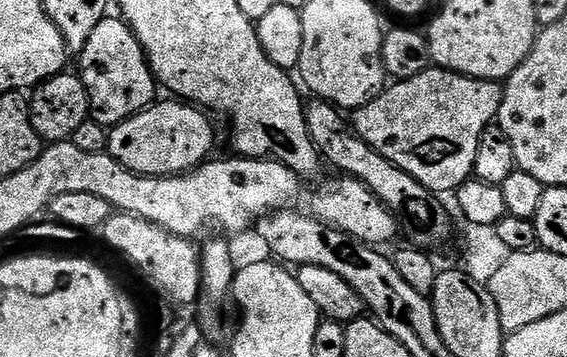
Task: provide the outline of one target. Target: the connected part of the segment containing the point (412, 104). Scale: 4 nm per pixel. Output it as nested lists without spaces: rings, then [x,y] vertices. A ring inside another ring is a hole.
[[[437,67],[425,69],[407,81],[400,81],[383,88],[353,114],[353,132],[368,147],[372,147],[397,169],[402,169],[416,179],[425,189],[435,195],[453,194],[466,181],[471,180],[476,163],[476,147],[480,147],[480,135],[498,116],[502,102],[503,86],[497,81],[481,81],[466,77],[463,73],[452,73]]]

